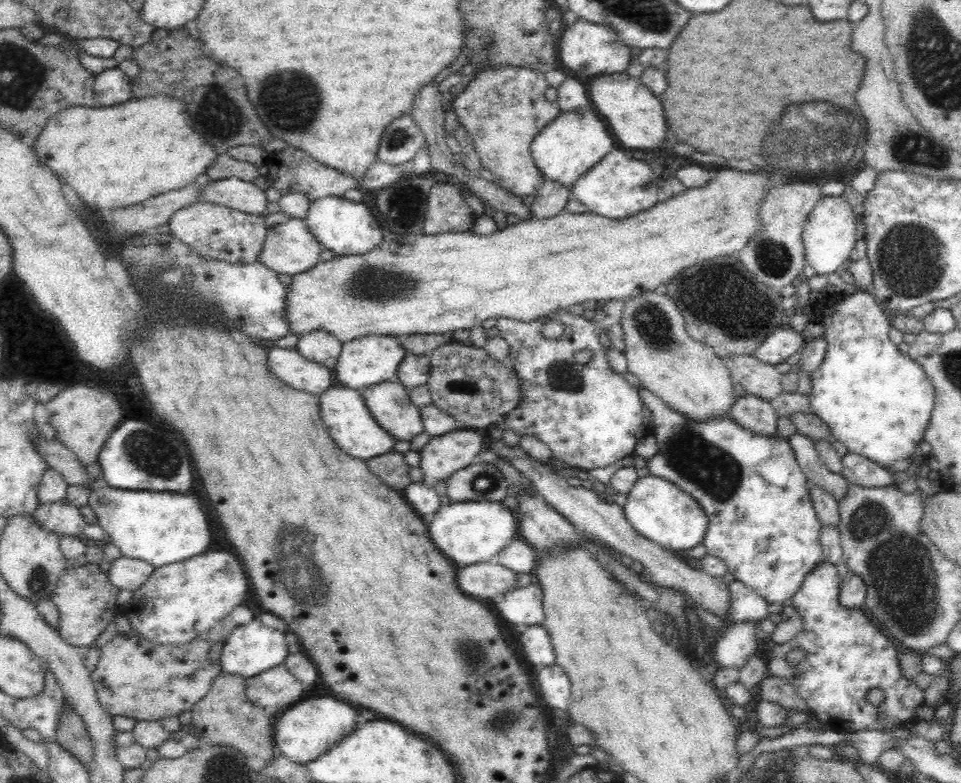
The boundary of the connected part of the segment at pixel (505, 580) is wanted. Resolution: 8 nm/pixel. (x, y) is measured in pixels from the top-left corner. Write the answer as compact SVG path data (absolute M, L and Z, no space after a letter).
M496 561L458 567L456 580L459 590L474 600L486 600L508 594L516 588L516 573Z

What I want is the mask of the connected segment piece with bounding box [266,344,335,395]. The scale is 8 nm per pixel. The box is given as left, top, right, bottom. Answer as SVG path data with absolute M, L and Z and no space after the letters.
M269 344L266 363L274 377L296 389L319 395L335 385L333 371L304 359L296 349Z

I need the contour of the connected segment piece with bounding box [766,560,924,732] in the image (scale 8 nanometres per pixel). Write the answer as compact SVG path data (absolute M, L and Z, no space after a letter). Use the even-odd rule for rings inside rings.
M822 560L806 574L802 581L801 588L791 599L794 607L803 618L803 631L800 631L792 640L782 644L775 644L770 652L770 659L767 661L768 674L785 678L794 689L798 696L806 702L817 720L826 724L835 731L857 731L874 730L882 726L902 726L910 724L916 717L916 706L922 706L922 696L924 689L921 689L912 680L902 676L900 665L896 660L896 652L899 649L886 633L883 632L878 624L872 622L869 614L864 608L860 610L847 610L840 605L839 593L842 576L836 571L836 565ZM801 648L808 652L808 657L798 666L792 667L786 662L786 653ZM870 688L880 688L884 690L886 698L878 706L870 705L866 701L866 692ZM885 714L887 721L876 721L876 717Z

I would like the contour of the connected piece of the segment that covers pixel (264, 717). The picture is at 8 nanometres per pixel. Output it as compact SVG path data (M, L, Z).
M224 673L212 678L212 686L204 698L200 698L192 708L189 723L190 733L196 736L199 747L225 745L238 750L244 756L257 756L269 763L276 755L272 737L273 718L263 708L254 706L245 693L246 681L238 674Z

